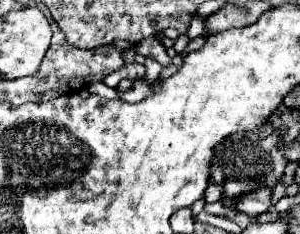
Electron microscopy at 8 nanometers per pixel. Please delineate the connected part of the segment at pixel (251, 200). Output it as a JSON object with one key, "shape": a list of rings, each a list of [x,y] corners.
{"shape":[[[269,187],[253,191],[251,195],[243,195],[239,201],[235,201],[235,209],[243,211],[251,217],[261,215],[261,213],[269,213],[269,211],[275,209],[273,201],[271,201],[271,195],[273,195],[273,191]]]}

